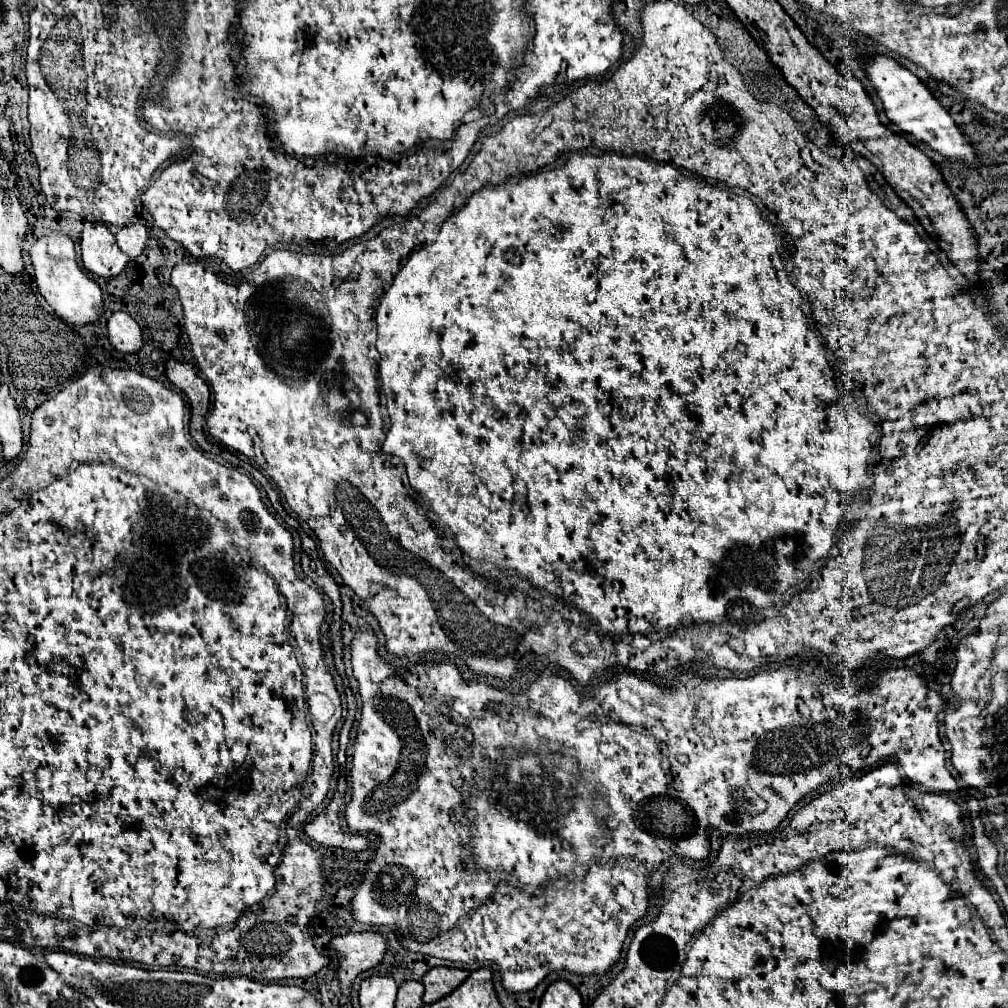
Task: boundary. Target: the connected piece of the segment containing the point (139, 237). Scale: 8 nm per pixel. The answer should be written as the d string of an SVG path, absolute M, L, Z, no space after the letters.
M127 224L115 234L115 238L117 238L119 248L125 254L129 254L131 258L135 258L145 250L147 238L149 238L149 230L143 224Z

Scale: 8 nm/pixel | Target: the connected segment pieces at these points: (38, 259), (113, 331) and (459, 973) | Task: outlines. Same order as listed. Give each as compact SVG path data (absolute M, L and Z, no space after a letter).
M63 232L43 234L35 238L35 244L29 250L29 256L35 268L35 282L39 286L39 292L43 294L43 298L59 318L63 318L69 324L89 324L103 314L103 292L79 268L75 244L69 236L65 236Z
M125 310L111 314L107 322L107 334L119 352L137 352L141 348L141 328Z
M433 968L431 972L427 972L421 980L425 986L425 994L423 994L423 1002L431 1004L443 996L447 996L449 992L453 992L465 978L469 976L467 970L461 968Z

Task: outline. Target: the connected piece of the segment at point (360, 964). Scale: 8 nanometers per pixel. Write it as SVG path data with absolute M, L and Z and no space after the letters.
M349 932L335 936L331 948L339 952L339 986L341 992L351 992L353 980L379 964L387 950L387 936L379 932Z

